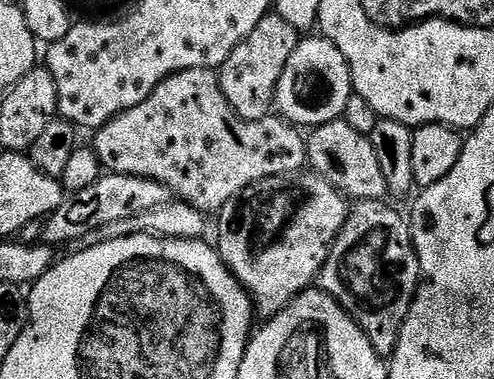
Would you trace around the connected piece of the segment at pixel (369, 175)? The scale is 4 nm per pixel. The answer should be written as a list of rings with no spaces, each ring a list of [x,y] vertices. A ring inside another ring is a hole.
[[[348,120],[327,122],[315,127],[307,135],[306,145],[308,147],[306,162],[311,173],[325,178],[345,198],[374,202],[388,194],[386,178],[382,176],[382,167],[378,164],[378,156],[374,156],[374,148],[367,133],[363,129],[355,130]]]

